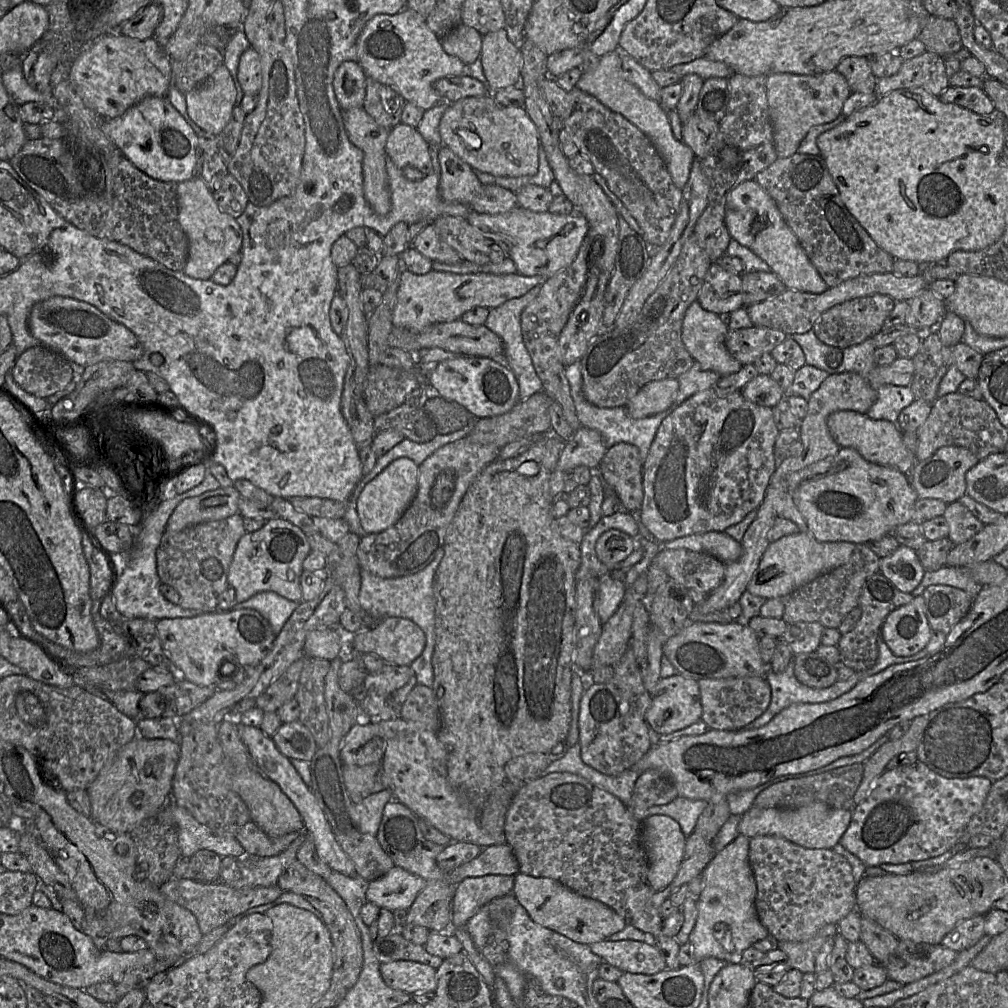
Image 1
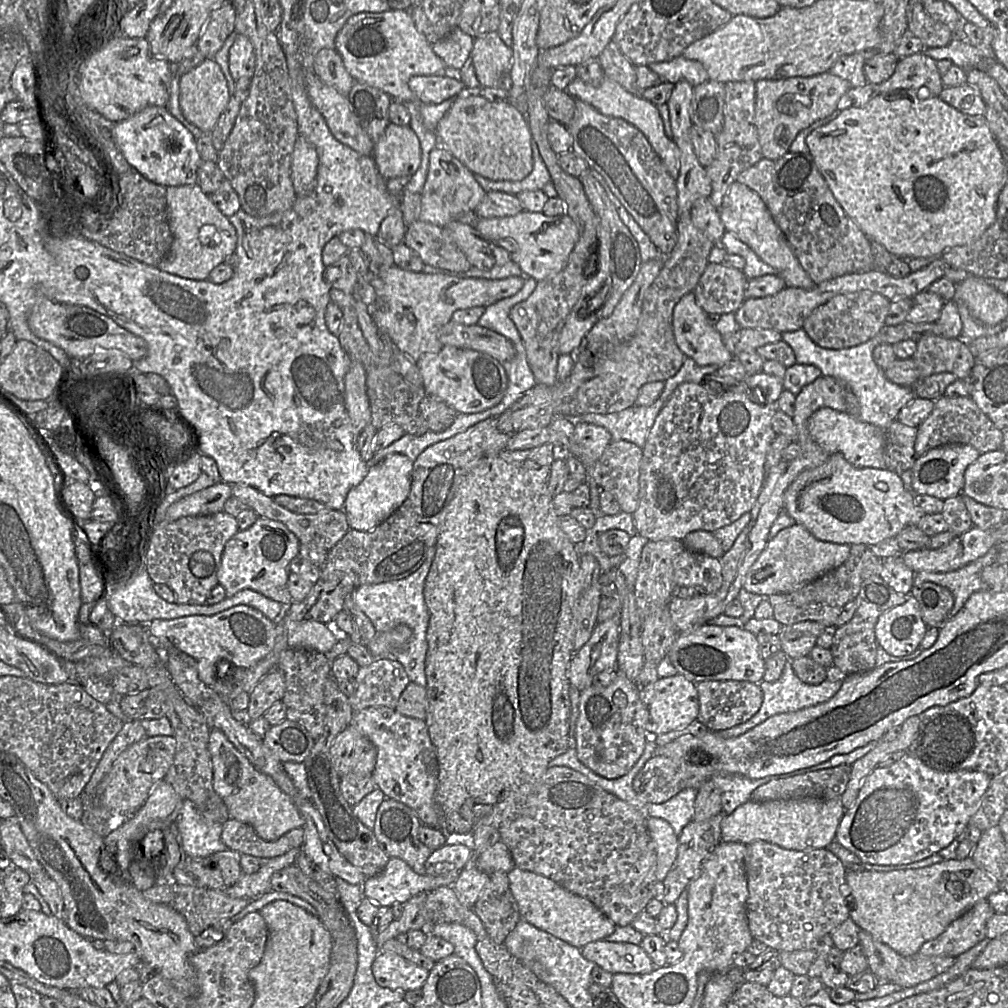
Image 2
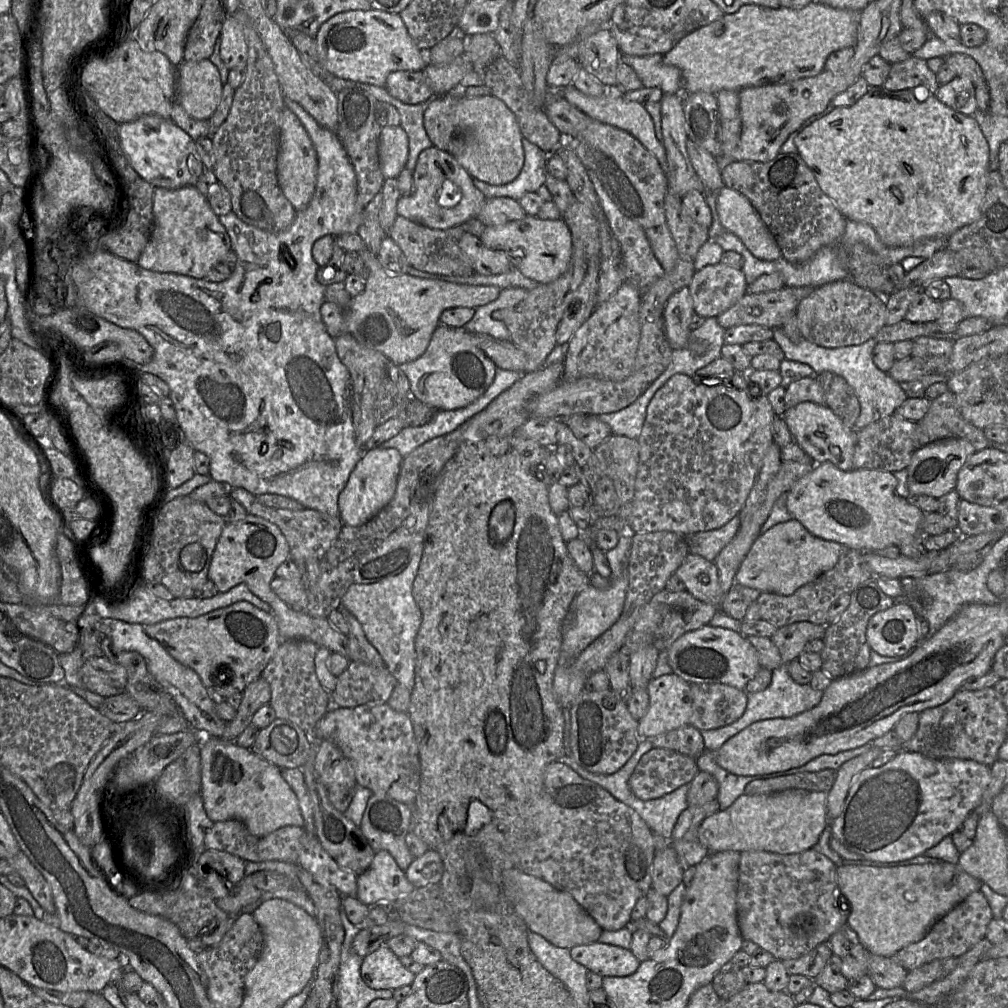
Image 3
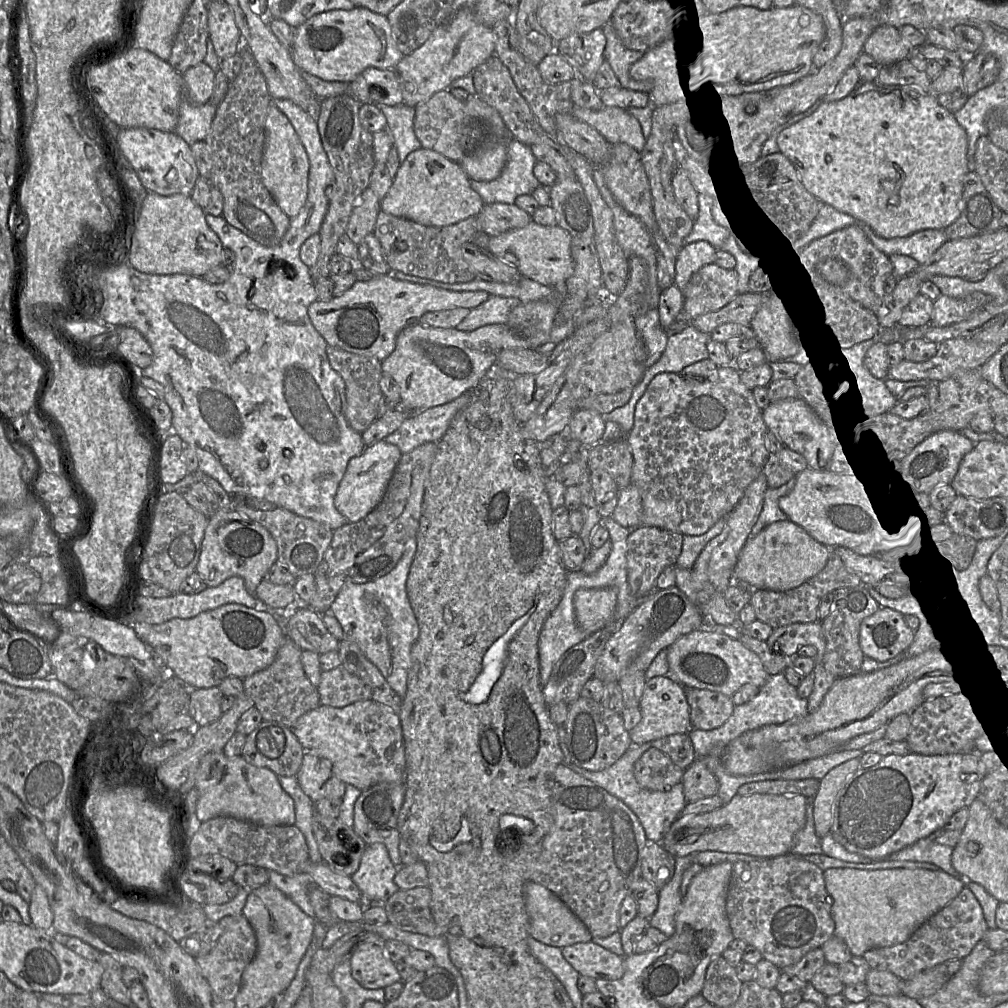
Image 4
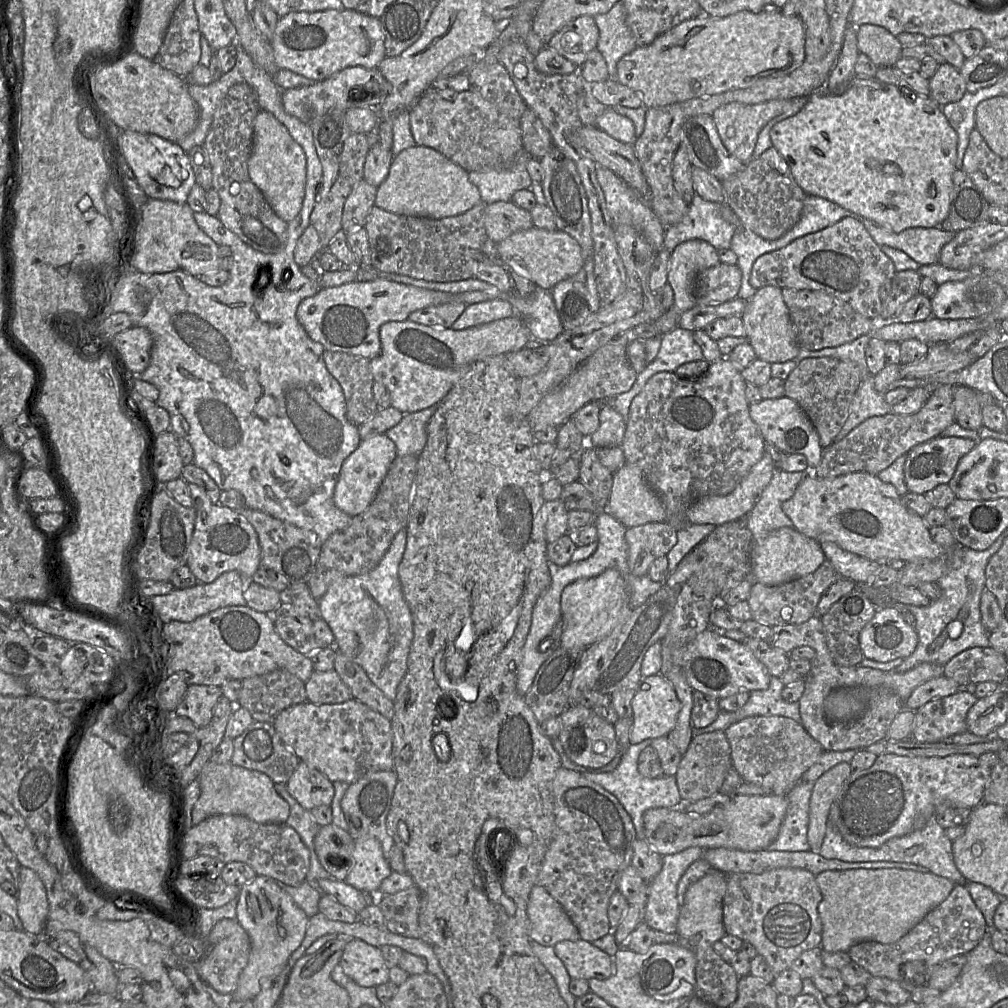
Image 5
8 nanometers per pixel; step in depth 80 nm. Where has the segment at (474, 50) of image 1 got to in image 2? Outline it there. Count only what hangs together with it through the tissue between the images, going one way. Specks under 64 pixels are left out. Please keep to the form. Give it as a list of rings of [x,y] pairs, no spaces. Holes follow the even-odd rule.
[[[459,28],[433,46],[433,51],[445,63],[448,71],[458,71],[469,60],[474,38]]]

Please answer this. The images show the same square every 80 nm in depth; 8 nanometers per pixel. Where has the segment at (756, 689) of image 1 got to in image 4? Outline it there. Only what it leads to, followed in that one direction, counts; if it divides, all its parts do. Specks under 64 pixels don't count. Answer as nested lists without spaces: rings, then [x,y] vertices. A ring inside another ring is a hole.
[[[686,688],[692,729],[712,730],[722,726],[733,713],[730,696],[707,689]]]

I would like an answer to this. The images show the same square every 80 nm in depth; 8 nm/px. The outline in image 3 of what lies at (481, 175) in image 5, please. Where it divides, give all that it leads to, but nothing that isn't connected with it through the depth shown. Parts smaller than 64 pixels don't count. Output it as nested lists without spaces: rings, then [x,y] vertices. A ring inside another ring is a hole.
[[[524,138],[522,145],[525,156],[524,166],[515,180],[504,185],[493,185],[473,178],[473,184],[486,199],[509,197],[519,201],[526,193],[535,193],[545,184],[548,154]]]

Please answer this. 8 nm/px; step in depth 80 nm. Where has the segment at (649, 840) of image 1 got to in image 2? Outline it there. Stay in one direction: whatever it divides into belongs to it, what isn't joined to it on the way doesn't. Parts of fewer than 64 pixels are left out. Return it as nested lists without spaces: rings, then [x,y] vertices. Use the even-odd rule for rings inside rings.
[[[650,817],[646,819],[646,825],[656,850],[656,878],[658,882],[662,882],[667,873],[674,868],[678,836],[670,824],[661,818]]]

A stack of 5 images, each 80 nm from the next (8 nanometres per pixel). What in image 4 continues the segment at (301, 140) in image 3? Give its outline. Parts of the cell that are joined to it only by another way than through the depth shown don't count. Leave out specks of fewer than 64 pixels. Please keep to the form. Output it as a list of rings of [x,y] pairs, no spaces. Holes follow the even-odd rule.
[[[273,103],[265,121],[265,144],[261,161],[261,178],[282,211],[294,218],[308,196],[309,158],[289,119]]]

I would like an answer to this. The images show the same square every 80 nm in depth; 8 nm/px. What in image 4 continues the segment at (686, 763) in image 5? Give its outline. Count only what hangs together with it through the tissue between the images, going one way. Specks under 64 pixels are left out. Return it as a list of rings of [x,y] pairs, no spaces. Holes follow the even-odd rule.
[[[696,758],[685,769],[681,783],[687,802],[711,797],[718,791],[718,780],[706,766],[704,758]]]

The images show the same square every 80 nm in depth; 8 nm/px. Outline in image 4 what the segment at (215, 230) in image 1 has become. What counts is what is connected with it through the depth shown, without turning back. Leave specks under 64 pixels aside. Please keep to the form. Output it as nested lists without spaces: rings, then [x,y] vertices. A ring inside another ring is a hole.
[[[148,192],[140,207],[138,218],[135,219],[128,258],[121,260],[139,272],[157,275],[187,274],[202,277],[214,268],[225,267],[222,263],[224,247],[217,234],[208,226],[205,216],[205,211],[191,199],[190,195],[162,196]]]

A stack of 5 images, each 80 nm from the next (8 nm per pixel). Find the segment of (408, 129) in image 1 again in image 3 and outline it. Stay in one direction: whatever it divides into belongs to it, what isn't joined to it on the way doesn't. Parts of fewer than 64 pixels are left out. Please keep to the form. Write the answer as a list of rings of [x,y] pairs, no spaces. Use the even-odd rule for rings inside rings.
[[[385,126],[378,144],[379,167],[385,179],[397,179],[409,156],[408,135],[400,126]]]

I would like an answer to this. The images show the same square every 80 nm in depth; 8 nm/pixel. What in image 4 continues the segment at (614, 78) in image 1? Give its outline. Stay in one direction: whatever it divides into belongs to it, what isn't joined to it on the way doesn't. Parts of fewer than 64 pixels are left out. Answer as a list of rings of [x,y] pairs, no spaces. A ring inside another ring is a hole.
[[[574,104],[573,115],[597,129],[611,144],[625,143],[641,151],[646,143],[639,121],[626,109],[604,106],[600,110]]]

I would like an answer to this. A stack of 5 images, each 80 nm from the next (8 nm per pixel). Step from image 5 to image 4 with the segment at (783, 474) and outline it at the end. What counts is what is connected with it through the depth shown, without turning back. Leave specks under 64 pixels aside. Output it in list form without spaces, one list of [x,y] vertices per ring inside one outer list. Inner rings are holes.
[[[795,479],[778,487],[769,487],[765,493],[762,511],[752,528],[751,535],[757,535],[770,524],[777,521],[790,520],[789,516],[780,508],[780,499],[787,496],[793,489]]]

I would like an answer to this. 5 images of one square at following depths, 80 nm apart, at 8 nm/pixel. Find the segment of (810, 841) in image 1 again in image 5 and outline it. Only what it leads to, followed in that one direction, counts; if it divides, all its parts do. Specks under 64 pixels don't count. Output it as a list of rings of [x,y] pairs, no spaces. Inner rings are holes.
[[[736,794],[727,806],[703,815],[691,815],[680,809],[652,808],[643,814],[643,839],[662,856],[690,847],[746,852],[767,850],[779,833],[787,807],[786,796]]]

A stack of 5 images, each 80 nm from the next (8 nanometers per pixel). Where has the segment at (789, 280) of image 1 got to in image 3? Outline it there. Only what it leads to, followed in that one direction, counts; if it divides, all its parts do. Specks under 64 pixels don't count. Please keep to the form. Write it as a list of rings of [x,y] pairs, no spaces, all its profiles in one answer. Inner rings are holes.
[[[723,186],[716,192],[716,210],[725,231],[734,234],[751,252],[764,261],[782,257],[782,252],[747,197]]]

